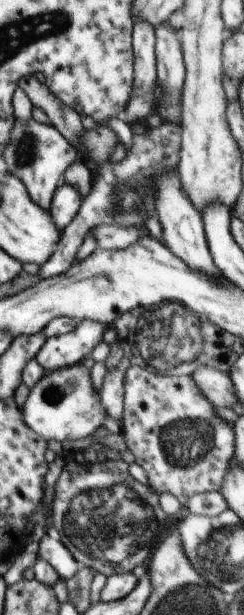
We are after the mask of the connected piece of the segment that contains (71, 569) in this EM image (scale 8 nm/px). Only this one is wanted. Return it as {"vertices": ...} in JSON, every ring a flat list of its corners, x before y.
{"vertices":[[48,535,43,536,39,541,37,558,49,562,65,581,73,578,80,567,79,562,73,558,73,555,64,544]]}

